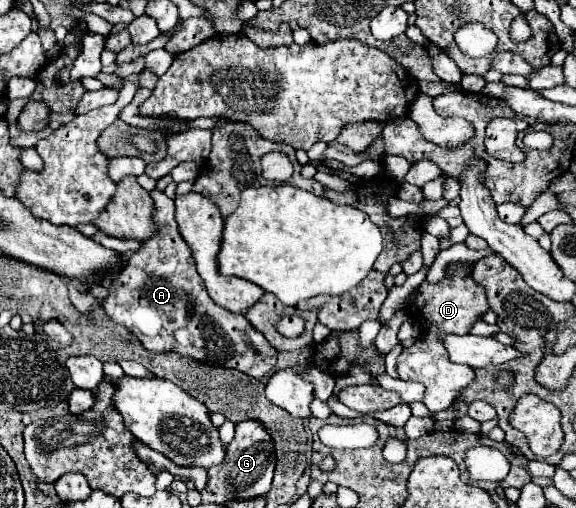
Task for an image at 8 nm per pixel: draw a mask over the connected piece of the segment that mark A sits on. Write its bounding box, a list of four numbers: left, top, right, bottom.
[102,189,276,379]

